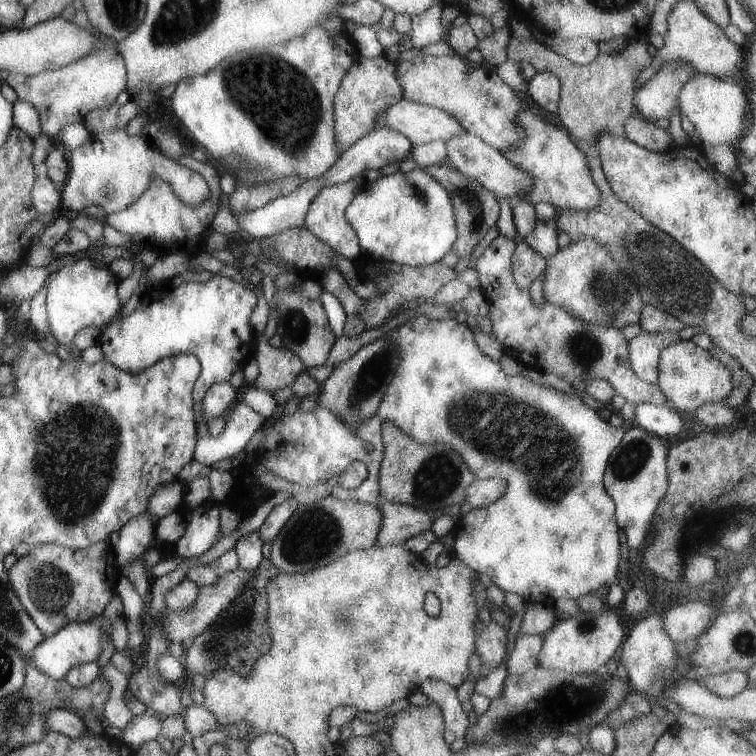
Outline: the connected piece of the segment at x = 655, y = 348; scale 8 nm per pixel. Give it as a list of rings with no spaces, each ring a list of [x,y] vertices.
[[[642,331],[629,340],[629,361],[640,380],[654,385],[659,377],[661,352],[671,344],[680,341],[679,333],[647,333]]]

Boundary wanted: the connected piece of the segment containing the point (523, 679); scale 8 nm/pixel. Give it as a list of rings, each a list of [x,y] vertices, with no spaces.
[[[538,664],[524,674],[508,674],[500,696],[491,700],[486,712],[479,715],[476,724],[469,725],[465,734],[466,742],[491,747],[507,744],[520,744],[528,747],[528,745],[534,745],[544,739],[556,740],[563,734],[574,734],[579,737],[580,734],[590,732],[596,725],[607,723],[608,714],[624,703],[630,693],[638,692],[627,679],[621,679],[612,673],[579,675],[578,673],[545,669]]]

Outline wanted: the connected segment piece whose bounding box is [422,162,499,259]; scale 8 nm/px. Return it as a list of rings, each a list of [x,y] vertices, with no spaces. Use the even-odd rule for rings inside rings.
[[[447,162],[430,165],[422,170],[432,175],[434,180],[437,180],[446,189],[446,192],[450,193],[457,228],[456,240],[450,251],[454,252],[460,259],[466,258],[486,236],[486,232],[496,225],[499,214],[498,198],[493,192],[486,190],[477,180],[464,176]]]

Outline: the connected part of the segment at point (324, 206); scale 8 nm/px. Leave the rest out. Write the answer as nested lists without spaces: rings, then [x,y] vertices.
[[[358,175],[346,182],[326,185],[310,204],[310,208],[305,216],[305,226],[308,232],[326,243],[335,253],[355,262],[360,259],[362,252],[359,247],[357,236],[354,228],[346,220],[345,210],[348,204],[354,200],[354,197],[361,191],[364,186],[363,176]]]

